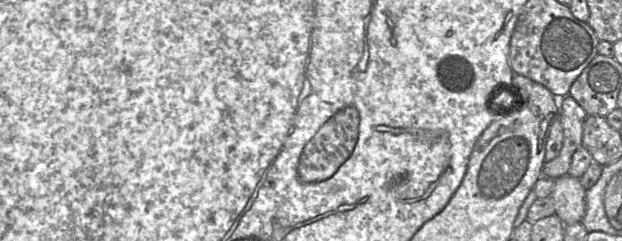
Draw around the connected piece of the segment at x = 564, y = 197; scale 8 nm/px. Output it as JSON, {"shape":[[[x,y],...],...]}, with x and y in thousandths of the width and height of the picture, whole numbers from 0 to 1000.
{"shape":[[[915,722],[894,739],[884,809],[891,830],[891,888],[904,913],[907,934],[934,921],[941,884],[942,788],[932,739]]]}

